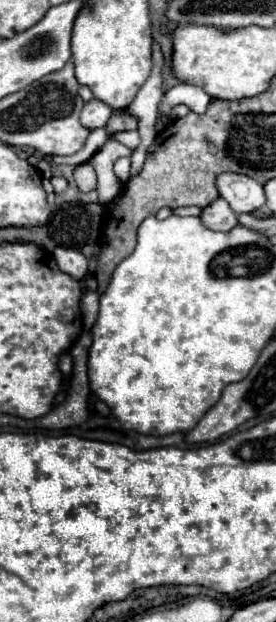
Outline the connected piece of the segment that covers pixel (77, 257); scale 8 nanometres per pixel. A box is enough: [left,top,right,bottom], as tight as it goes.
[53,247,89,279]

